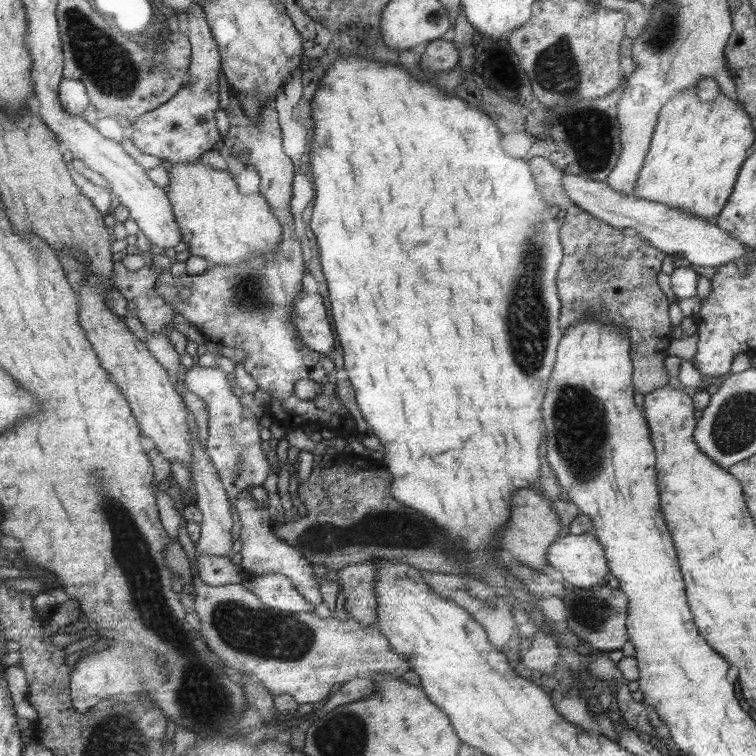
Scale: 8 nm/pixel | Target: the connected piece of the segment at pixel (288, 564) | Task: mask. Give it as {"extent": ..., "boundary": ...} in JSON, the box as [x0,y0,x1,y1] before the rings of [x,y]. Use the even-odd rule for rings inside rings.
{"extent":[234,489,321,608],"boundary":[[[247,489],[237,493],[234,504],[239,524],[241,524],[238,536],[239,541],[241,541],[241,563],[238,566],[244,574],[247,577],[249,575],[265,577],[267,574],[281,574],[291,580],[292,586],[298,594],[303,596],[305,601],[311,603],[313,608],[316,607],[321,602],[321,596],[319,596],[319,590],[317,590],[317,584],[313,580],[313,574],[311,574],[307,559],[303,558],[297,550],[294,550],[288,544],[283,544],[282,540],[277,540],[275,533],[271,534],[269,517],[272,512],[269,509],[257,506],[255,499]]]}

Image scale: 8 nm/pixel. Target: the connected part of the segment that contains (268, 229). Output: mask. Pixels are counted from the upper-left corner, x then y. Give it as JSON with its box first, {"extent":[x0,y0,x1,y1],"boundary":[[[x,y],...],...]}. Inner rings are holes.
{"extent":[166,160,283,266],"boundary":[[[199,160],[187,163],[172,164],[168,172],[168,186],[166,197],[171,206],[173,219],[181,231],[181,242],[187,247],[190,255],[204,258],[210,266],[237,265],[245,259],[269,255],[277,249],[281,242],[283,231],[272,213],[268,202],[258,194],[246,195],[236,185],[231,173],[225,174],[222,169],[215,170]]]}

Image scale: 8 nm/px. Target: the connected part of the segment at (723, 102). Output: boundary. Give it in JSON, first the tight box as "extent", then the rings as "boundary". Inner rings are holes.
{"extent":[632,86,755,222],"boundary":[[[695,86],[673,94],[657,117],[655,133],[652,135],[648,154],[644,158],[644,165],[641,166],[632,194],[636,198],[683,210],[692,216],[713,222],[732,194],[740,166],[745,160],[745,150],[755,140],[749,117],[738,101],[730,100],[720,92],[710,102],[702,102],[698,98]]]}

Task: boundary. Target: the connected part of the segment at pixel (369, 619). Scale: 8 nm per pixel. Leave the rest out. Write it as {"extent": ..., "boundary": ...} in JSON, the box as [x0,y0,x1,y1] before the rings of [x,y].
{"extent":[336,563,376,626],"boundary":[[[361,563],[345,566],[336,572],[339,587],[344,595],[344,610],[362,626],[376,624],[376,604],[374,581],[376,567],[374,564]]]}

